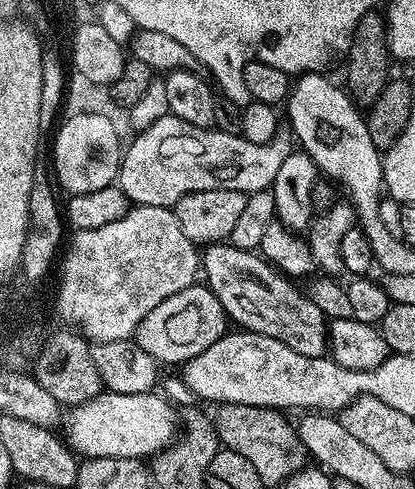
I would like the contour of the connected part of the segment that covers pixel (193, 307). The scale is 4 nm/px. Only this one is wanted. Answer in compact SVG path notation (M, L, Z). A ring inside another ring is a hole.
M195 285L188 289L180 289L168 301L160 301L144 321L134 330L132 339L148 353L148 357L155 359L159 365L166 363L178 363L184 365L196 353L204 353L208 345L216 345L221 335L227 334L228 316L224 305L205 285Z

